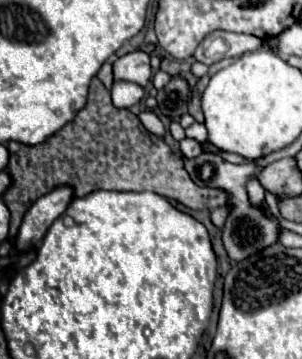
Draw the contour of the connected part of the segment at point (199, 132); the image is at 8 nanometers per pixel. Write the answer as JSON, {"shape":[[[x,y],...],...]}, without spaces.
{"shape":[[[195,122],[193,125],[185,129],[185,136],[198,140],[201,144],[207,141],[207,130],[203,123]]]}

